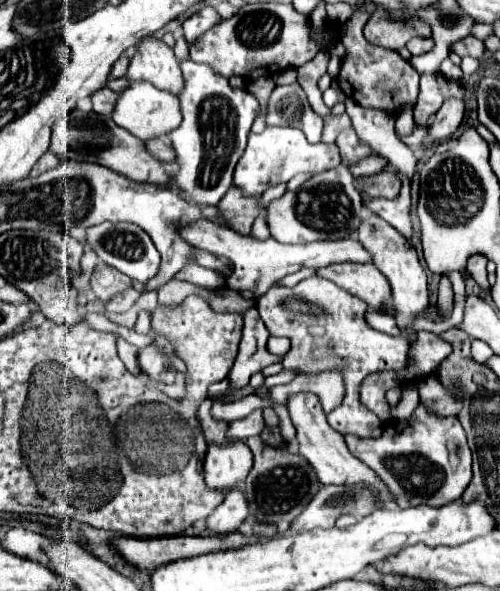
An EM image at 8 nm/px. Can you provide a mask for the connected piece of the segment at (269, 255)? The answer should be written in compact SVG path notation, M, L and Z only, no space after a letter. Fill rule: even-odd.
M199 218L191 224L181 226L179 236L195 248L201 248L201 250L207 250L219 258L231 260L233 274L231 274L231 278L227 278L227 286L229 288L247 288L247 290L255 292L255 298L265 294L275 284L275 280L283 278L287 274L293 274L303 266L323 268L323 266L339 264L339 262L371 264L371 254L367 254L367 250L363 250L363 244L359 240L353 240L353 238L335 240L335 242L311 242L311 244L299 244L299 246L279 244L273 238L261 242L261 240L255 240L251 236L241 236L241 234L229 230L227 226L215 224L207 218Z

